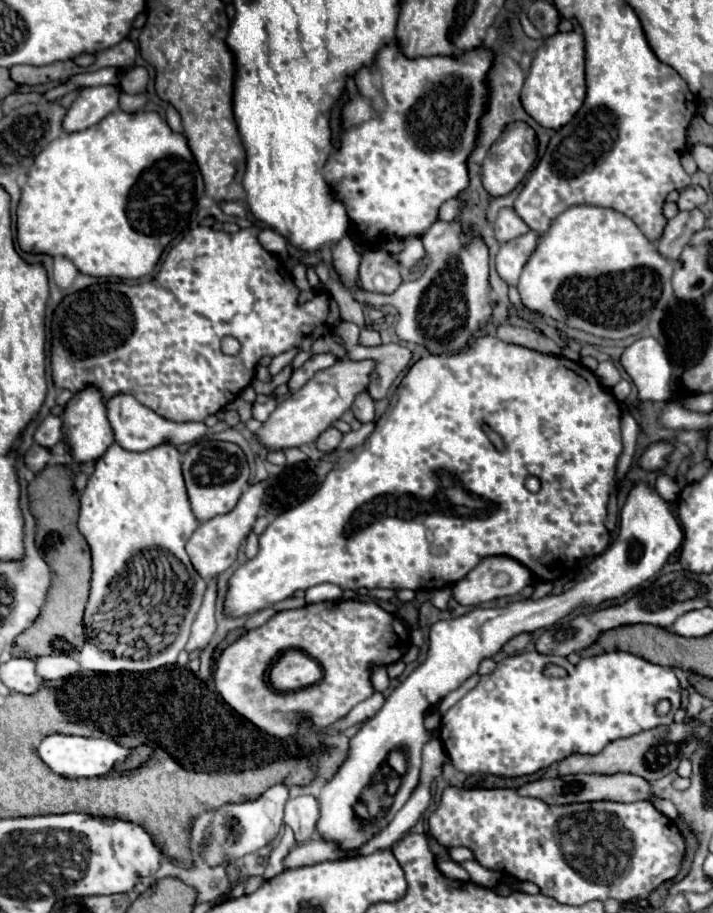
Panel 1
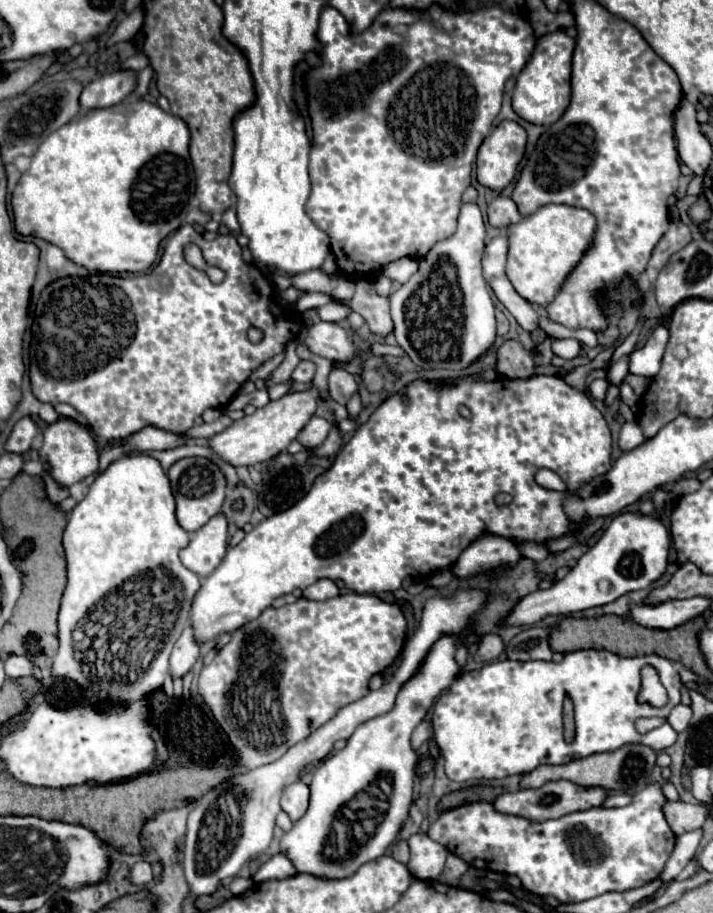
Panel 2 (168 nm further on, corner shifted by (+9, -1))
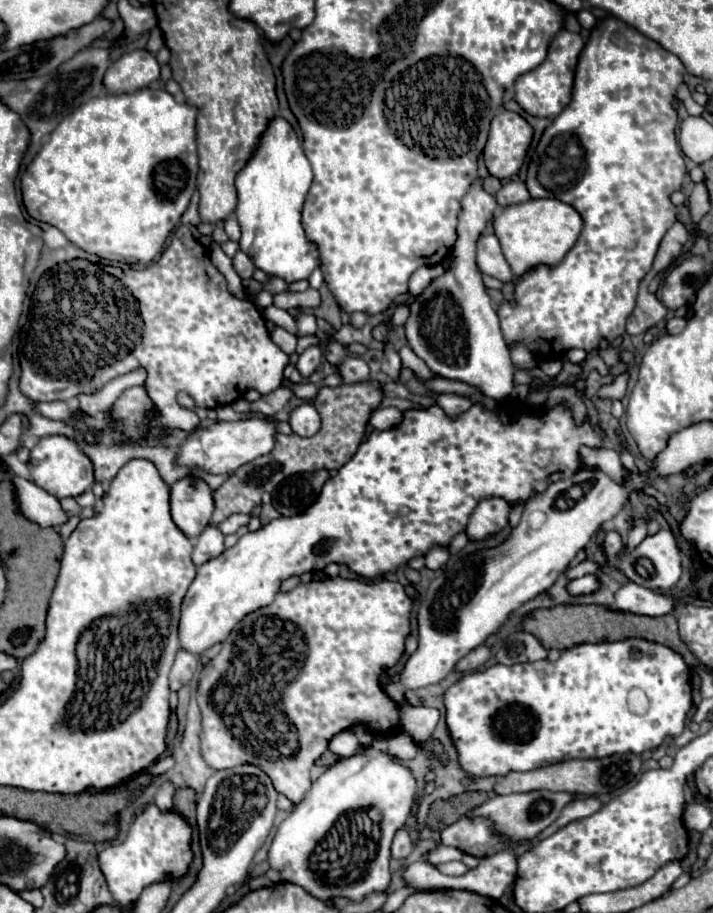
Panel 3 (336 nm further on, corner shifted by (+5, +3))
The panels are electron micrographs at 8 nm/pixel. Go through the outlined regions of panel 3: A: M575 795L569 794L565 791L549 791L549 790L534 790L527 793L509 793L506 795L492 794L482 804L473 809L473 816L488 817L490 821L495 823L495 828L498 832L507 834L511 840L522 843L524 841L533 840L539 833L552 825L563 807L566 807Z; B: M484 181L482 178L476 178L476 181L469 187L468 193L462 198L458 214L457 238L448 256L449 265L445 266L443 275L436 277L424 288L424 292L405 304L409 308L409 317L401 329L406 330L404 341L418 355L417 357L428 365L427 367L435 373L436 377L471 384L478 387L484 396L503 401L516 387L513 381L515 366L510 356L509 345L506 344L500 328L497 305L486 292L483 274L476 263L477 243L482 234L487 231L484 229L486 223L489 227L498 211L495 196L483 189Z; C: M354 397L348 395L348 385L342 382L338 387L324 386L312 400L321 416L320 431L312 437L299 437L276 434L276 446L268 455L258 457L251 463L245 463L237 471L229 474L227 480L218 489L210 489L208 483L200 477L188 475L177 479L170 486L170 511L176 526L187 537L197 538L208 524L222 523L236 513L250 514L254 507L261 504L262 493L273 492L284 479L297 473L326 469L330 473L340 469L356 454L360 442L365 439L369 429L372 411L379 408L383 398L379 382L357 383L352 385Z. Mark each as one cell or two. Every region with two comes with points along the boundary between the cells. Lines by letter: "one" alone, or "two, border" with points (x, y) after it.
A: one
B: one
C: two, border (214, 490), (212, 494), (214, 508), (210, 518), (212, 522)

